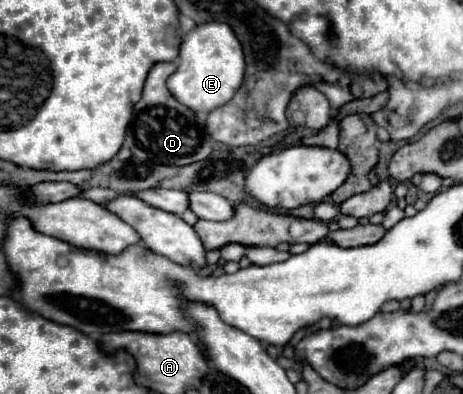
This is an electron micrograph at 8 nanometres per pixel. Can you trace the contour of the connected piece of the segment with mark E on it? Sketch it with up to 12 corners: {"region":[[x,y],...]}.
{"region":[[207,22],[187,34],[169,92],[209,114],[243,84],[233,30]]}

